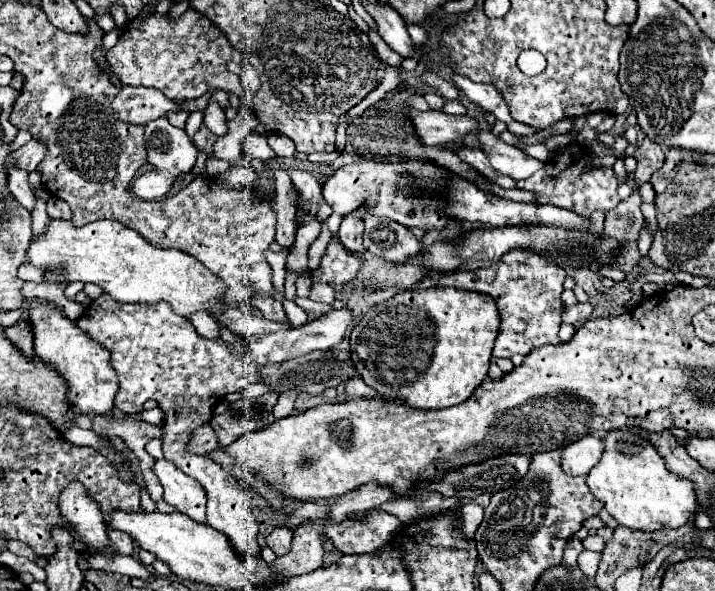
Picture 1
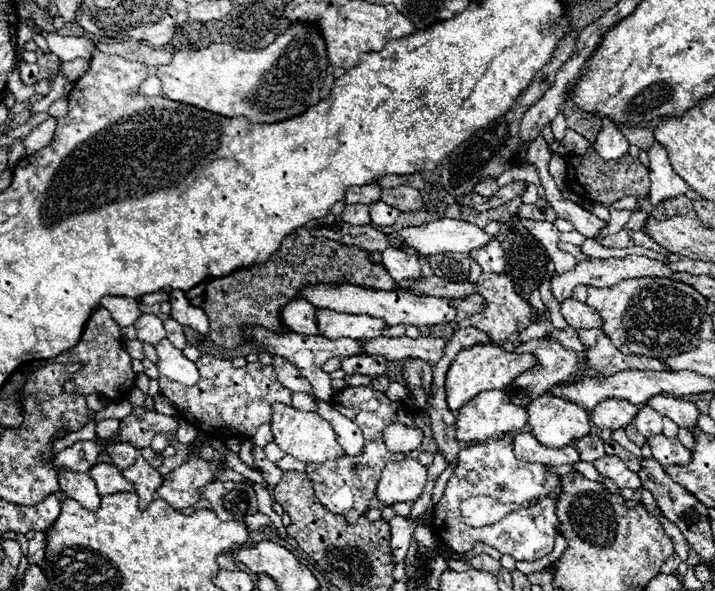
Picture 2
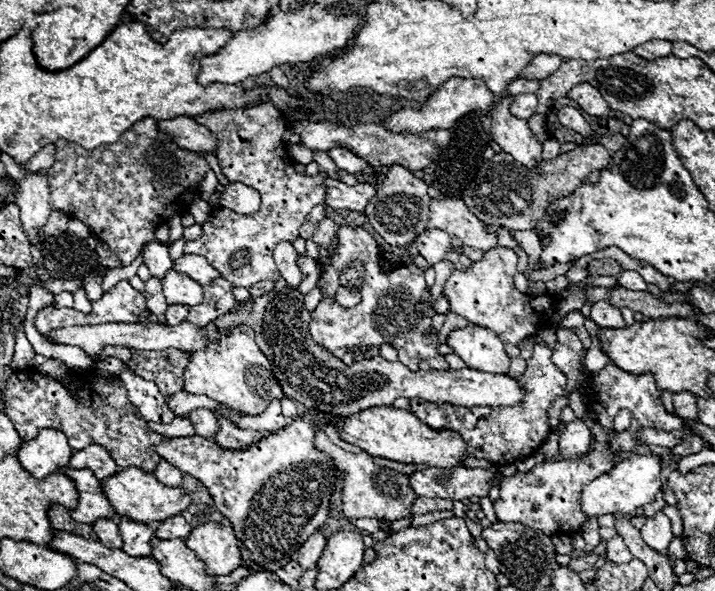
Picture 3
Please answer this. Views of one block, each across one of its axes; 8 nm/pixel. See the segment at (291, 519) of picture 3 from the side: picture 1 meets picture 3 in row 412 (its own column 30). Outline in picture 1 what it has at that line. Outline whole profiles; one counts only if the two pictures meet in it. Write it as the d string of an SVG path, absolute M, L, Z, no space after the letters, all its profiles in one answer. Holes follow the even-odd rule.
M34 300L30 304L30 324L34 332L34 352L46 364L52 364L68 382L68 402L82 414L110 414L118 392L118 378L110 366L110 352L68 320L62 310L50 302Z

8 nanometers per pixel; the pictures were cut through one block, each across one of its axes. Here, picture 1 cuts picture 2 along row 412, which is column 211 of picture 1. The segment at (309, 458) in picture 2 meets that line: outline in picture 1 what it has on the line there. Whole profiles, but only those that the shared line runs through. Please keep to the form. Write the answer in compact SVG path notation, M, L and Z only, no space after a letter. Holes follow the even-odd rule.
M52 220L48 226L48 232L40 238L34 238L28 252L26 252L28 262L36 264L38 268L44 268L48 272L46 282L92 282L104 288L110 296L114 296L114 288L160 288L158 290L158 300L166 300L174 308L180 306L180 316L188 318L194 312L208 312L212 318L216 318L224 308L230 304L224 300L224 282L212 274L204 264L194 260L192 256L180 252L180 250L170 250L170 248L158 248L150 244L146 238L142 238L138 232L118 224L116 220L96 220L92 224L86 224L82 228L76 228L70 224L70 220Z

